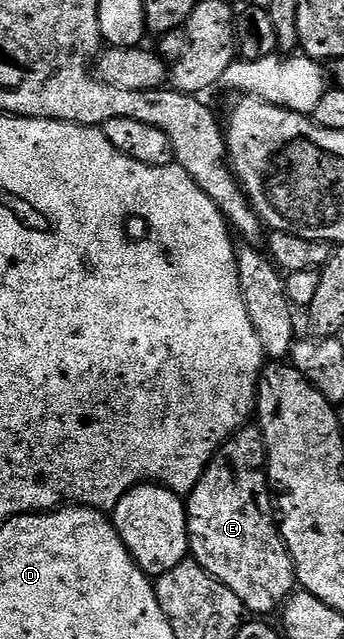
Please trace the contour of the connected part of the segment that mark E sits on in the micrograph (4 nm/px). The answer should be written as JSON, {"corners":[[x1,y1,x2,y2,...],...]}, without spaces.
{"corners":[[246,424,217,449,217,455,210,460,209,467,188,495,186,503,192,559,213,578,231,588,246,611,257,612,259,616,265,616,265,613,274,609,275,612,296,587,293,558,282,540,275,506,271,504,273,496,264,465,265,441,261,431,256,425]]}

